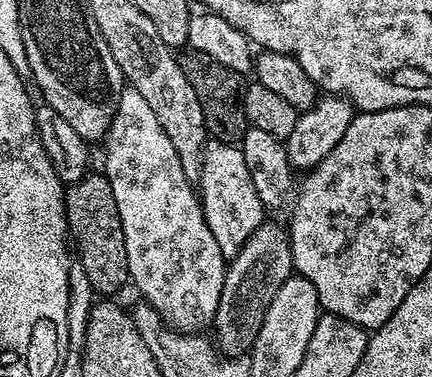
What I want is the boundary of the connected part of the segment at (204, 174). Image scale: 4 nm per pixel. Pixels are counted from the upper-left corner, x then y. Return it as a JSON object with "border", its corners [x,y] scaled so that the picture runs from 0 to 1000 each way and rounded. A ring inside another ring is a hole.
{"border":[[[493,371],[472,398],[458,520],[463,546],[472,554],[472,578],[486,602],[486,623],[495,623],[521,687],[546,682],[579,623],[588,623],[593,605],[613,594],[616,546],[606,528],[597,528],[588,475],[579,475],[579,451],[569,446],[569,422],[546,385]]]}

